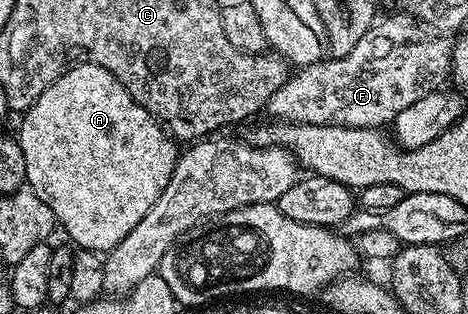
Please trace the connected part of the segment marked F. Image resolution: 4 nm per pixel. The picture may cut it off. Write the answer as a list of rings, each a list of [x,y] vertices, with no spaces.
[[[400,16],[379,18],[357,42],[352,53],[339,59],[326,57],[293,72],[270,98],[266,106],[267,112],[270,111],[273,118],[283,122],[385,128],[385,123],[393,124],[398,115],[408,109],[408,105],[420,101],[420,97],[428,97],[428,93],[439,90],[445,84],[442,82],[446,78],[451,78],[451,44],[442,40],[445,38],[434,38],[438,39],[418,39],[415,43],[406,43],[406,23]]]

